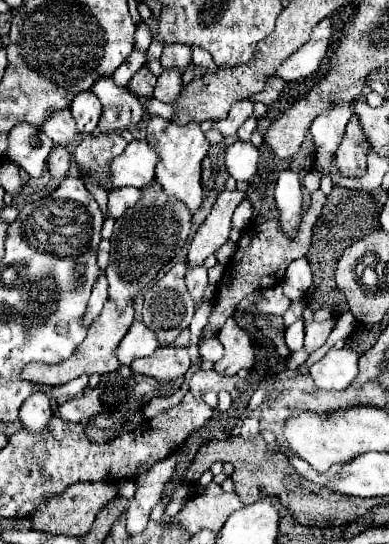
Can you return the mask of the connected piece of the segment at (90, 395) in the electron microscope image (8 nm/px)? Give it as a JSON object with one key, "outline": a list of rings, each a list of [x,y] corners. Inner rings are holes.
{"outline":[[[99,387],[87,389],[87,393],[83,393],[81,397],[73,397],[67,403],[63,403],[59,407],[57,415],[67,421],[81,421],[81,419],[89,419],[93,415],[99,415],[103,411],[101,395],[103,395],[103,391]]]}

